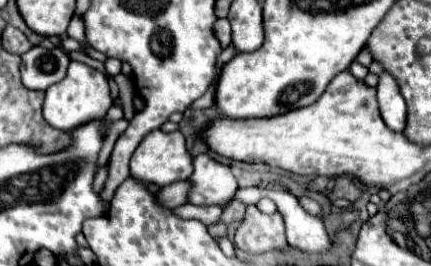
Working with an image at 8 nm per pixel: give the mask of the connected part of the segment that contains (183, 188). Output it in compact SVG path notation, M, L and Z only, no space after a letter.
M184 180L184 182L176 182L176 184L168 184L164 188L158 190L156 194L156 202L168 210L176 208L176 206L182 206L186 204L186 194L188 194L188 188L190 184Z

